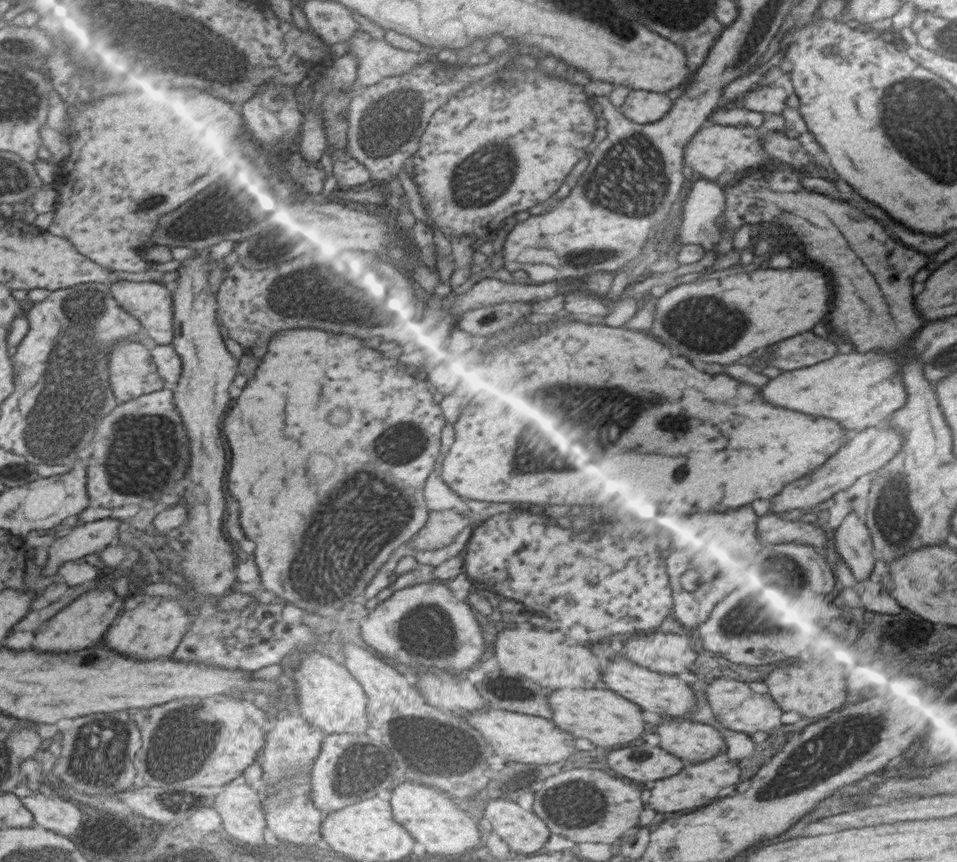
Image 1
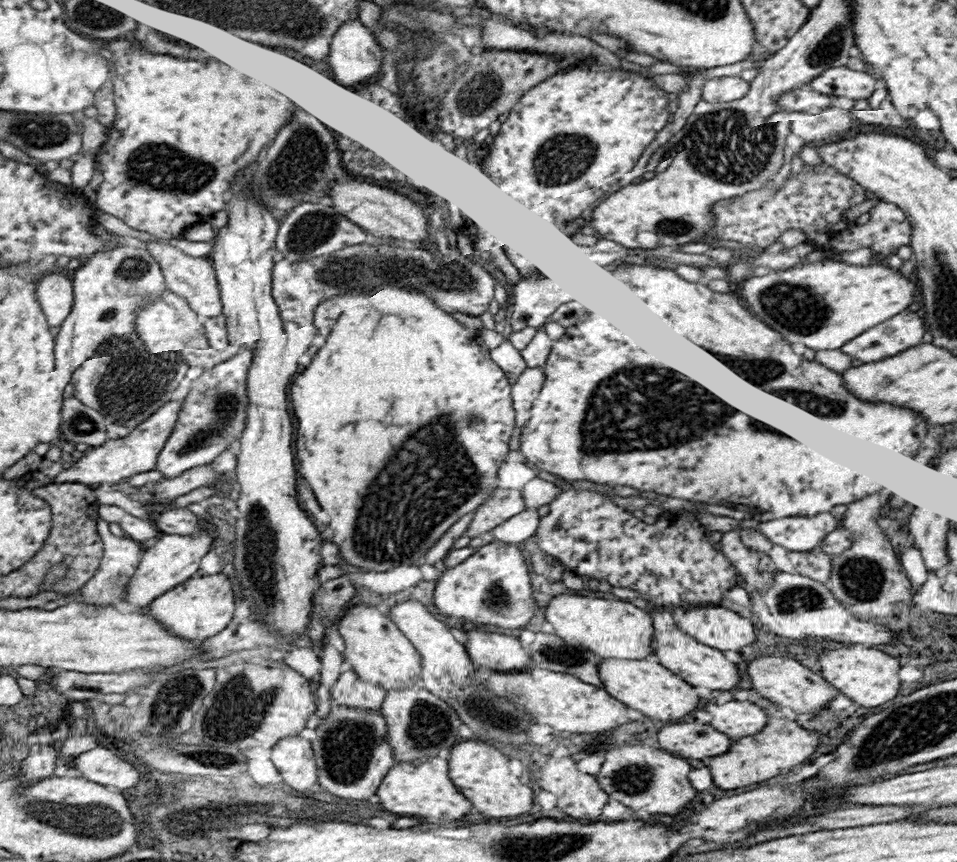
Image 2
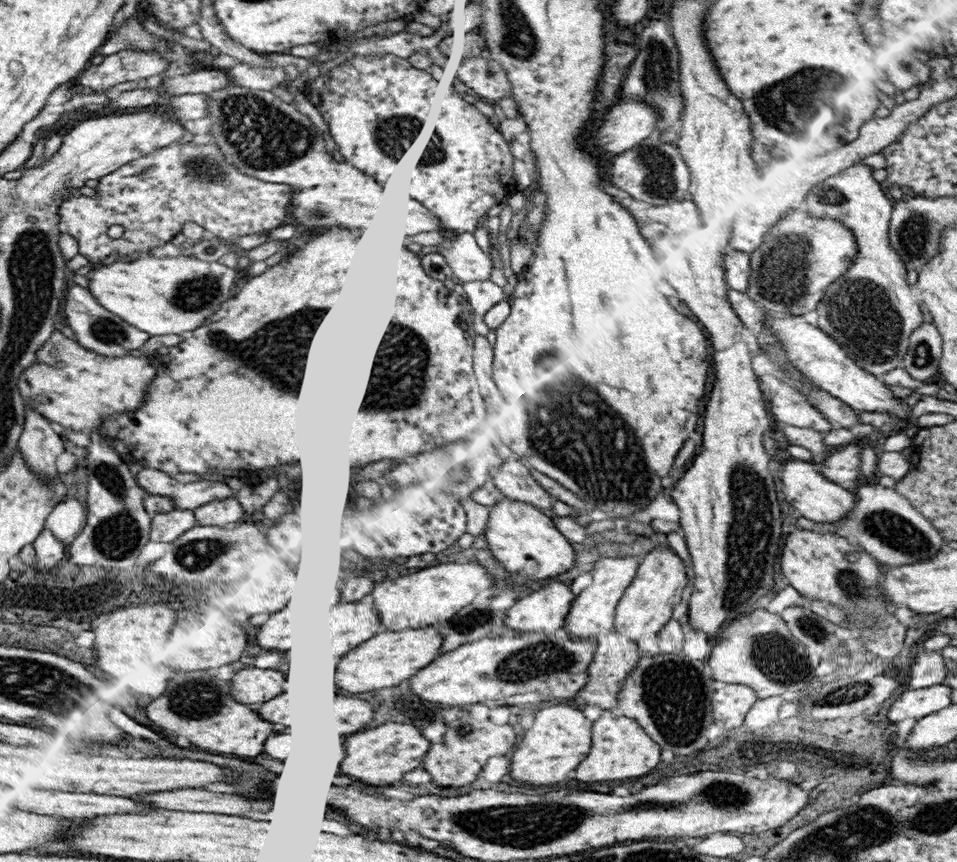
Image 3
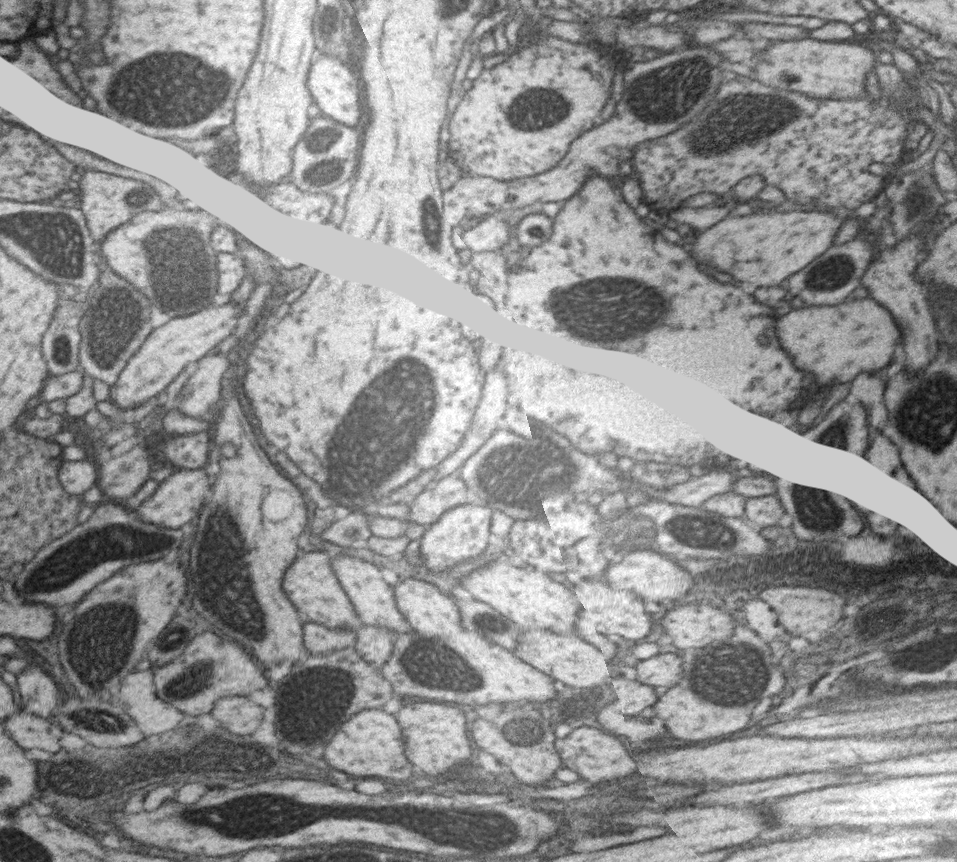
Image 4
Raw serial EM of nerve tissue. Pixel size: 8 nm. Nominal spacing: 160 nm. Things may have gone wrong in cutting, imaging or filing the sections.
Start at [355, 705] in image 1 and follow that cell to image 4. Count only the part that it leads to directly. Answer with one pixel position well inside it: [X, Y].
[309, 582]

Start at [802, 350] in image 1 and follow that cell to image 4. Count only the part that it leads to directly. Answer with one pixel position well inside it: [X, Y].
[828, 280]

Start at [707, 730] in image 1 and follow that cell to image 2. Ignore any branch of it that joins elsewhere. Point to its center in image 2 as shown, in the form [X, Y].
[737, 719]

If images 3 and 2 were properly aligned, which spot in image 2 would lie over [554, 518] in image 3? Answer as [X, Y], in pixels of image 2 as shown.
[454, 555]

